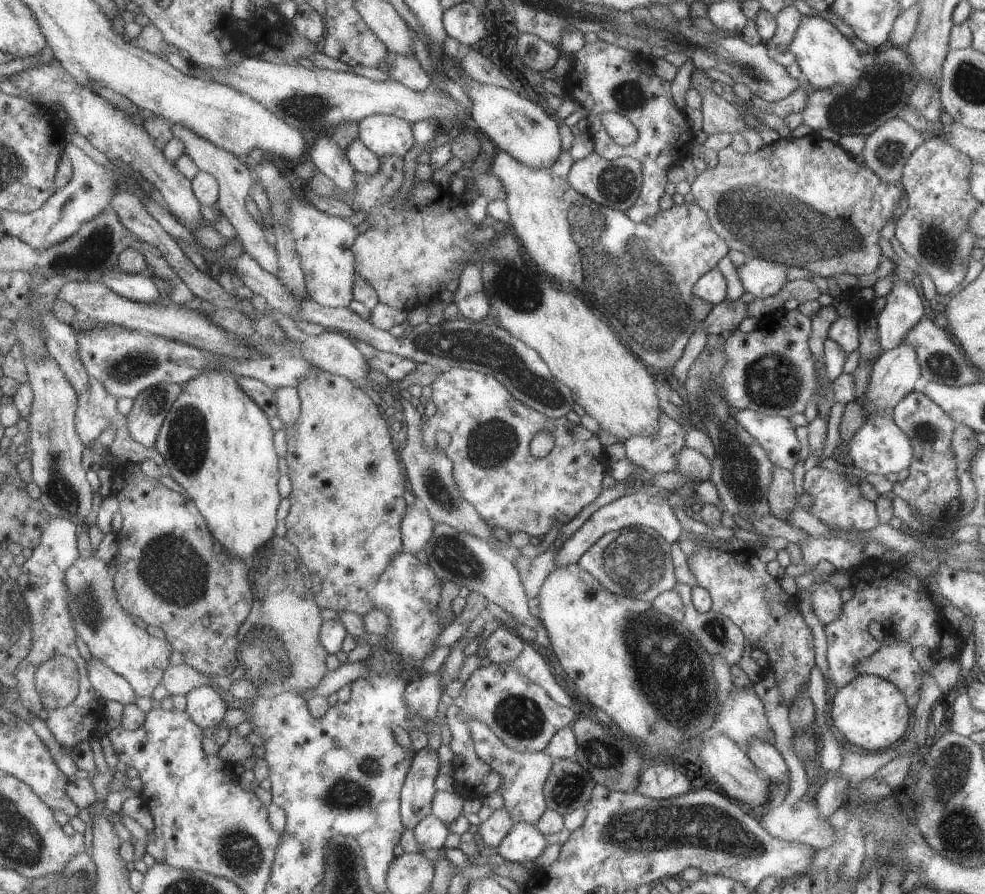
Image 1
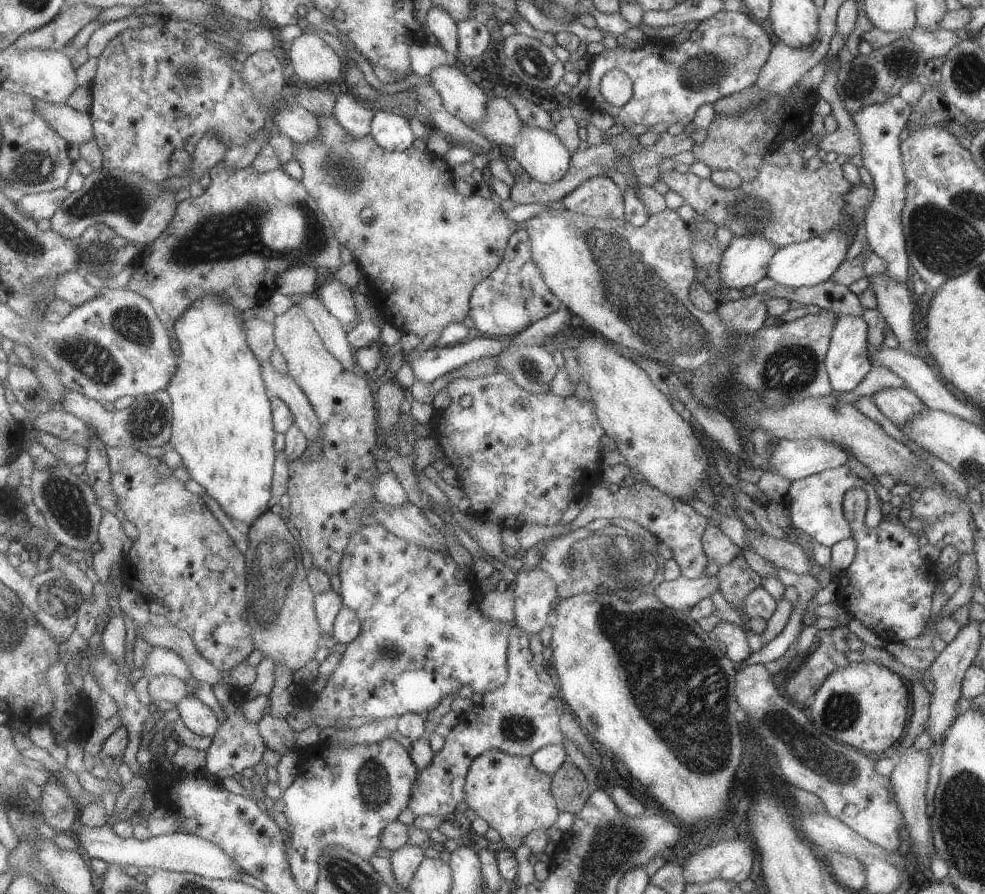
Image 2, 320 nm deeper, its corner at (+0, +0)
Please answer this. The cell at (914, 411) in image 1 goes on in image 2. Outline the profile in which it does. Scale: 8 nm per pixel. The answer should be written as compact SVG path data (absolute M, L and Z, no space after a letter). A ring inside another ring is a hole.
M883 388L872 395L877 410L900 431L905 430L907 420L921 414L925 406L917 396L905 388Z

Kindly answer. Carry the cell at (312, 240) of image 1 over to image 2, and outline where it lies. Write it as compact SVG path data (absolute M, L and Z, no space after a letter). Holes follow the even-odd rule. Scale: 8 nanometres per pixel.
M338 280L322 282L317 296L327 306L327 309L344 324L349 324L357 318L357 306L353 300L351 288Z

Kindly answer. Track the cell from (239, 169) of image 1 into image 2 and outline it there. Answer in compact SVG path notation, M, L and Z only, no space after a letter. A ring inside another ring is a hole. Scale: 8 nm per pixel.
M299 294L299 302L297 302L307 318L313 322L313 326L323 341L327 350L341 360L341 364L347 370L355 370L355 364L359 364L356 351L349 342L348 332L345 330L343 322L331 314L327 306L320 300L317 294Z

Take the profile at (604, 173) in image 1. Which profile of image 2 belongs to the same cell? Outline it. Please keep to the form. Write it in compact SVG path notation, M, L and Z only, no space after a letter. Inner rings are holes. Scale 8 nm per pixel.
M605 175L583 180L562 202L566 209L592 218L624 219L624 192Z

